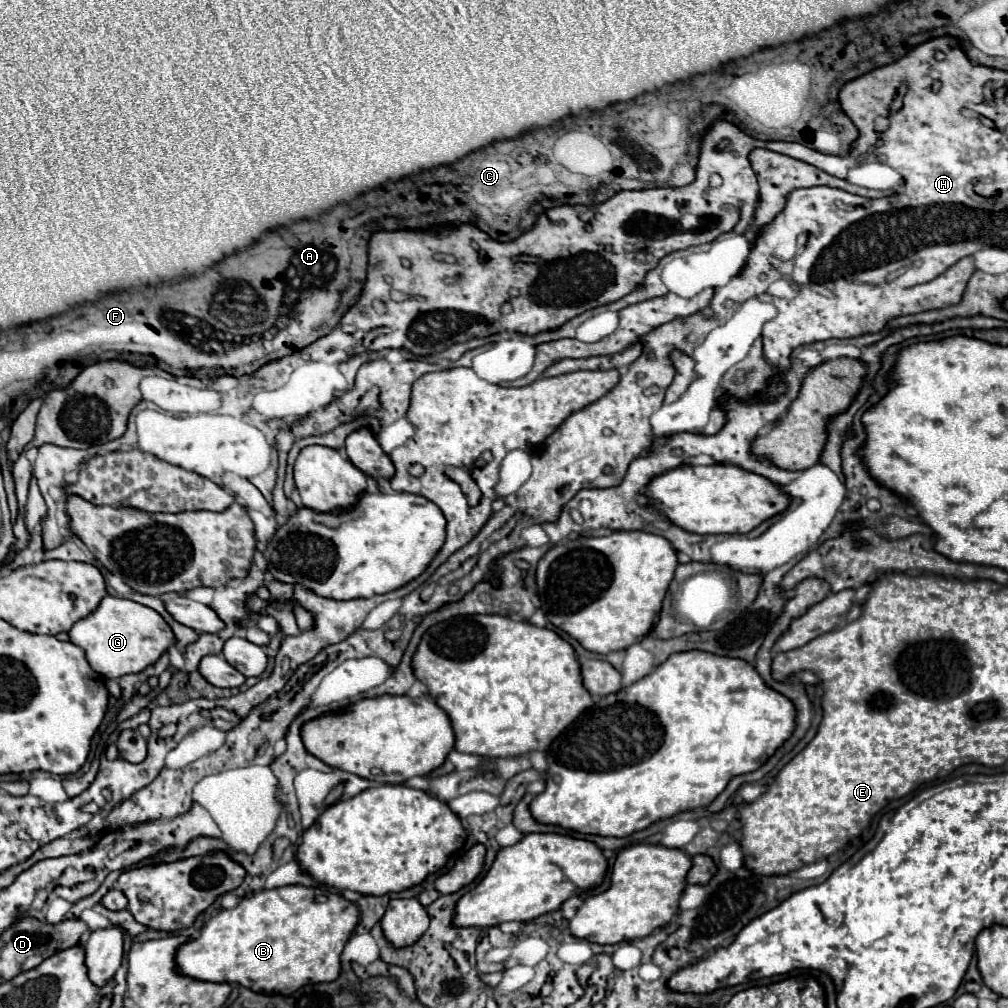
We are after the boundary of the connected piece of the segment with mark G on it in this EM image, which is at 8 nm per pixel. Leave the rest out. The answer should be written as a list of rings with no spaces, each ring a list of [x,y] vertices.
[[[106,595],[92,615],[76,621],[68,631],[74,645],[86,651],[90,667],[108,679],[118,679],[128,673],[138,673],[152,665],[170,645],[176,643],[172,629],[166,621],[150,607],[136,601]]]

